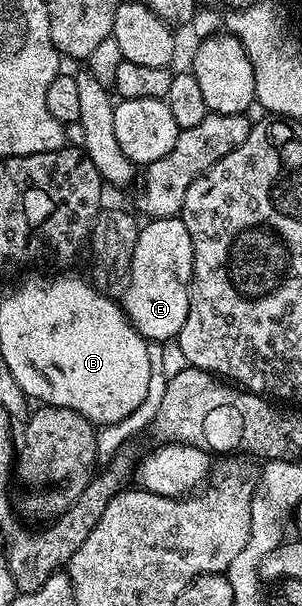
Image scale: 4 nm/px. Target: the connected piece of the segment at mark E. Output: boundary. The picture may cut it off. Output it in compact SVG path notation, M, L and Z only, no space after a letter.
M165 216L148 219L146 223L139 229L137 246L129 253L131 273L121 297L121 307L144 340L174 341L189 314L193 242L182 218Z

